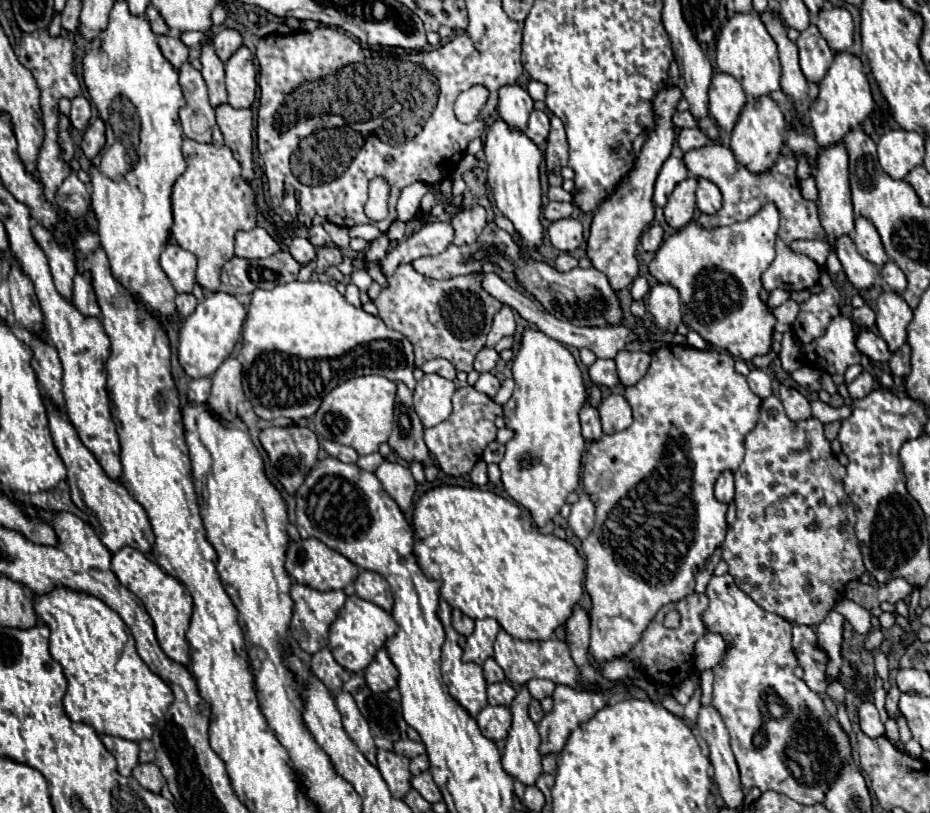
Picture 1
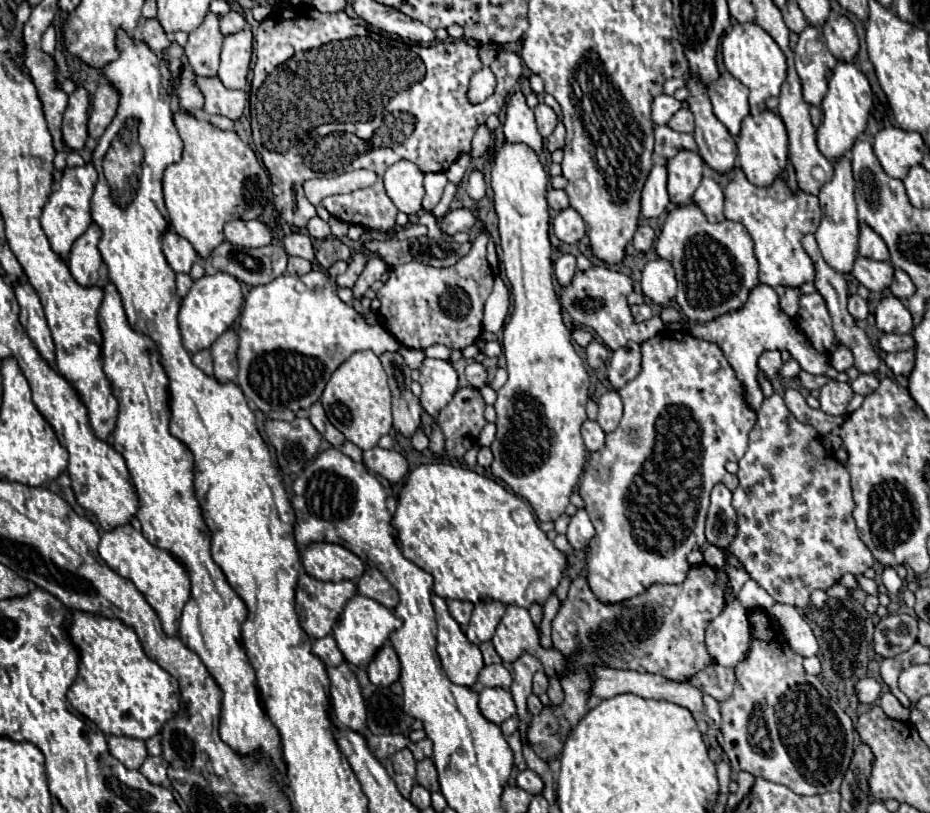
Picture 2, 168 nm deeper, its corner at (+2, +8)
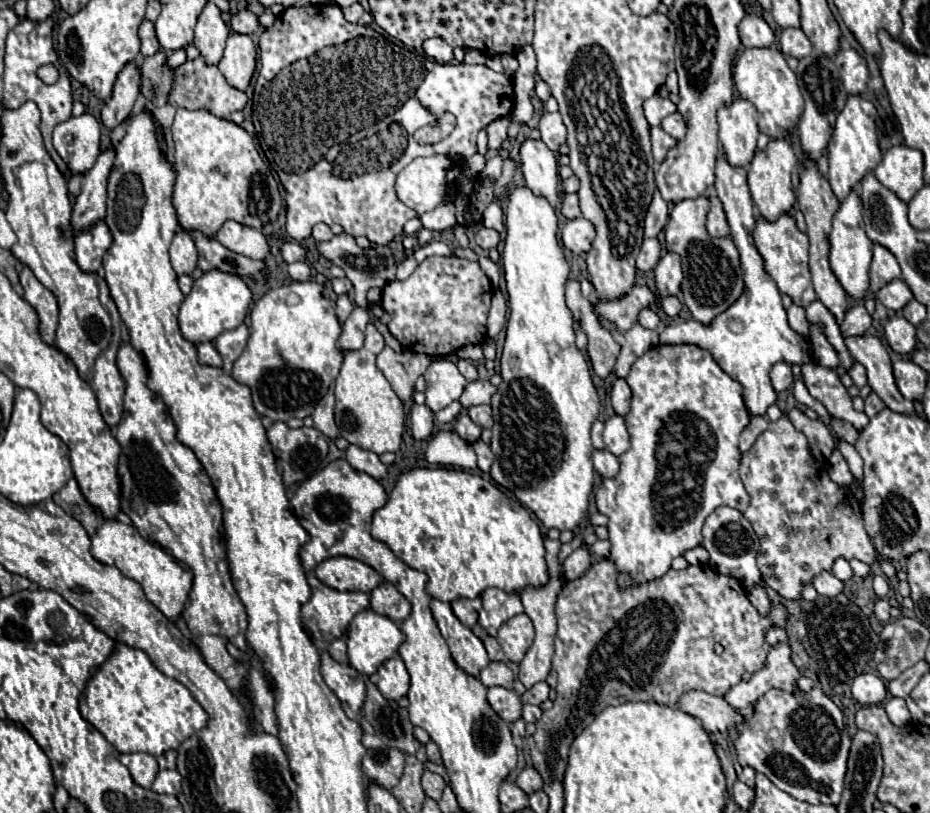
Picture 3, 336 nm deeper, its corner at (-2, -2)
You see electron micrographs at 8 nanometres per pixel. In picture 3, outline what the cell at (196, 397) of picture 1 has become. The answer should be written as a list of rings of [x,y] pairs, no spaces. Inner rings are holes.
[[[212,342],[198,344],[198,362],[204,364],[204,366],[214,366],[214,368],[220,368],[222,366],[222,358],[216,352],[216,348],[214,348]]]

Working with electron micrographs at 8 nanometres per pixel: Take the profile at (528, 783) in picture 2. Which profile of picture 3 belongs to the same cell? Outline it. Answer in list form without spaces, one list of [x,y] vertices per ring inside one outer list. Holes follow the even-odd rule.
[[[524,768],[520,772],[520,776],[516,778],[516,784],[526,792],[526,794],[534,794],[538,790],[542,790],[542,778],[538,776],[538,772],[534,768]]]

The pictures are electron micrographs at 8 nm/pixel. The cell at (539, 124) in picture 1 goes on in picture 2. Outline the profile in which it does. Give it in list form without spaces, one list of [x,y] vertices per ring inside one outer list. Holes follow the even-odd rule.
[[[540,102],[540,104],[536,106],[534,114],[536,114],[538,132],[542,134],[542,138],[548,138],[548,136],[554,132],[554,126],[558,124],[558,116],[556,116],[556,112],[554,112],[550,106],[546,106],[544,102]]]

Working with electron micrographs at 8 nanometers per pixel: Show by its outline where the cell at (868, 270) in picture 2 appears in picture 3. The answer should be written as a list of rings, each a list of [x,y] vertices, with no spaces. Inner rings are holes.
[[[896,278],[896,280],[888,282],[884,288],[880,288],[878,294],[876,294],[876,298],[878,298],[886,308],[898,312],[898,310],[902,310],[914,296],[912,296],[910,288],[908,288],[900,278]]]

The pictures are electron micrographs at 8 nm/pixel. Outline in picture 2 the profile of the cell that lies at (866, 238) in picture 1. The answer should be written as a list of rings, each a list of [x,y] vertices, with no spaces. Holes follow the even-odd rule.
[[[860,224],[860,256],[870,260],[890,260],[884,240],[866,224]]]

